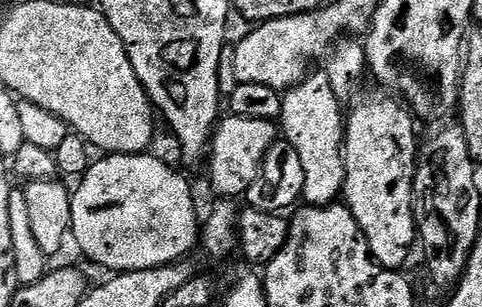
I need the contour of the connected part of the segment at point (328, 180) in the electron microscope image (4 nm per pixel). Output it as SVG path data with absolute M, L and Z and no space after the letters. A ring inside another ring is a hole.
M310 72L304 83L284 94L279 125L284 132L285 129L289 132L286 133L287 139L293 144L295 151L299 151L299 159L303 163L303 197L309 205L328 205L342 196L345 188L345 123L343 102L335 95L335 91L331 91L328 72Z

